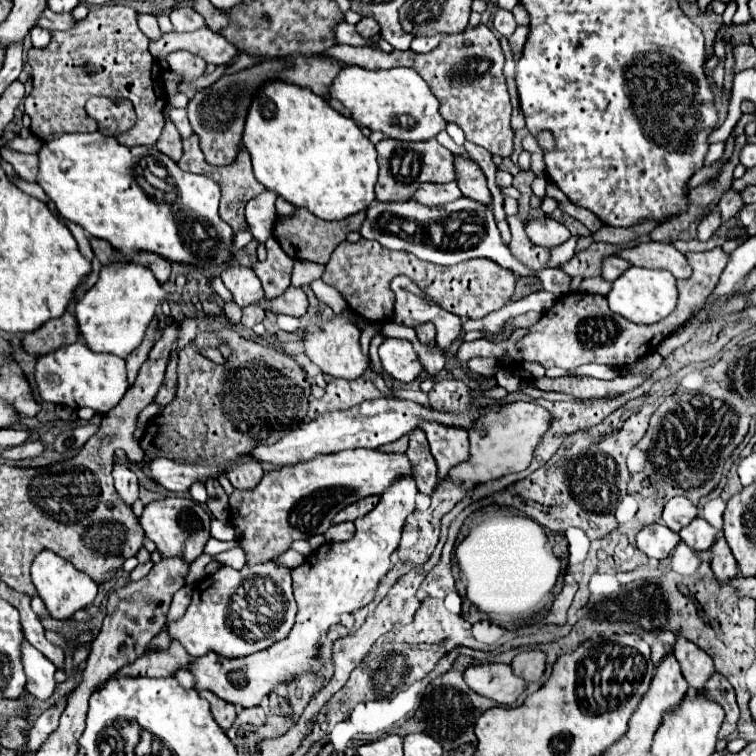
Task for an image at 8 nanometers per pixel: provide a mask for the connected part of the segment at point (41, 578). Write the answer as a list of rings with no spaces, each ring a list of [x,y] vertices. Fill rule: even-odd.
[[[40,551],[34,557],[30,571],[32,571],[32,583],[36,585],[40,597],[44,599],[44,603],[54,619],[68,619],[74,611],[84,609],[96,597],[98,585],[86,573],[78,571],[74,565],[70,565],[64,557],[56,555],[54,551]]]

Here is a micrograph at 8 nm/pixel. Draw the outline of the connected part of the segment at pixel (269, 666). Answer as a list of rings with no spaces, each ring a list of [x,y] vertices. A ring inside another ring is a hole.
[[[398,477],[380,497],[380,503],[364,517],[354,521],[356,533],[342,543],[324,543],[312,551],[306,561],[292,571],[292,587],[298,603],[296,623],[290,635],[272,647],[246,657],[226,659],[214,651],[190,661],[188,671],[194,675],[194,689],[208,689],[224,701],[240,707],[254,707],[264,695],[272,693],[276,683],[284,683],[290,675],[304,671],[318,671],[320,661],[316,653],[318,639],[330,625],[340,621],[342,613],[350,613],[368,605],[374,599],[378,581],[390,571],[390,555],[398,547],[406,517],[414,511],[416,485],[410,477]]]

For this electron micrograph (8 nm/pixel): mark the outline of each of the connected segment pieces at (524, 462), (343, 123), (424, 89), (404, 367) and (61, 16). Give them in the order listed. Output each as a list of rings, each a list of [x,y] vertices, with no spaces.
[[[514,401],[502,403],[498,411],[486,411],[474,425],[468,429],[470,433],[470,459],[458,463],[450,469],[448,477],[452,481],[480,485],[492,479],[498,479],[508,473],[524,471],[532,461],[532,451],[538,445],[538,439],[546,433],[550,425],[550,415],[544,407],[534,405],[532,401]]]
[[[278,79],[264,83],[250,103],[242,143],[252,155],[256,179],[266,189],[278,193],[296,207],[310,209],[320,219],[346,219],[348,215],[366,209],[374,201],[374,183],[378,179],[374,145],[368,137],[362,135],[360,127],[350,117],[344,117],[332,109],[326,99],[306,87],[286,81],[282,83]]]
[[[342,65],[330,85],[330,97],[338,99],[360,127],[382,131],[390,139],[426,141],[436,137],[446,121],[438,113],[438,99],[410,67],[364,69],[360,65]]]
[[[388,337],[380,345],[378,353],[380,353],[382,369],[402,383],[414,381],[420,375],[420,371],[424,369],[412,349],[412,343],[406,339]]]
[[[48,7],[40,13],[36,21],[36,27],[42,27],[42,29],[62,29],[64,31],[64,27],[72,27],[72,25],[74,25],[74,19],[70,17],[70,13],[54,13]]]

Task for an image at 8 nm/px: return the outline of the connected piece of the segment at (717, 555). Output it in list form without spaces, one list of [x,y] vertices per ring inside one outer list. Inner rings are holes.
[[[718,537],[710,551],[712,551],[712,571],[714,571],[716,579],[718,581],[728,581],[730,575],[734,575],[738,563],[736,563],[726,539]]]

